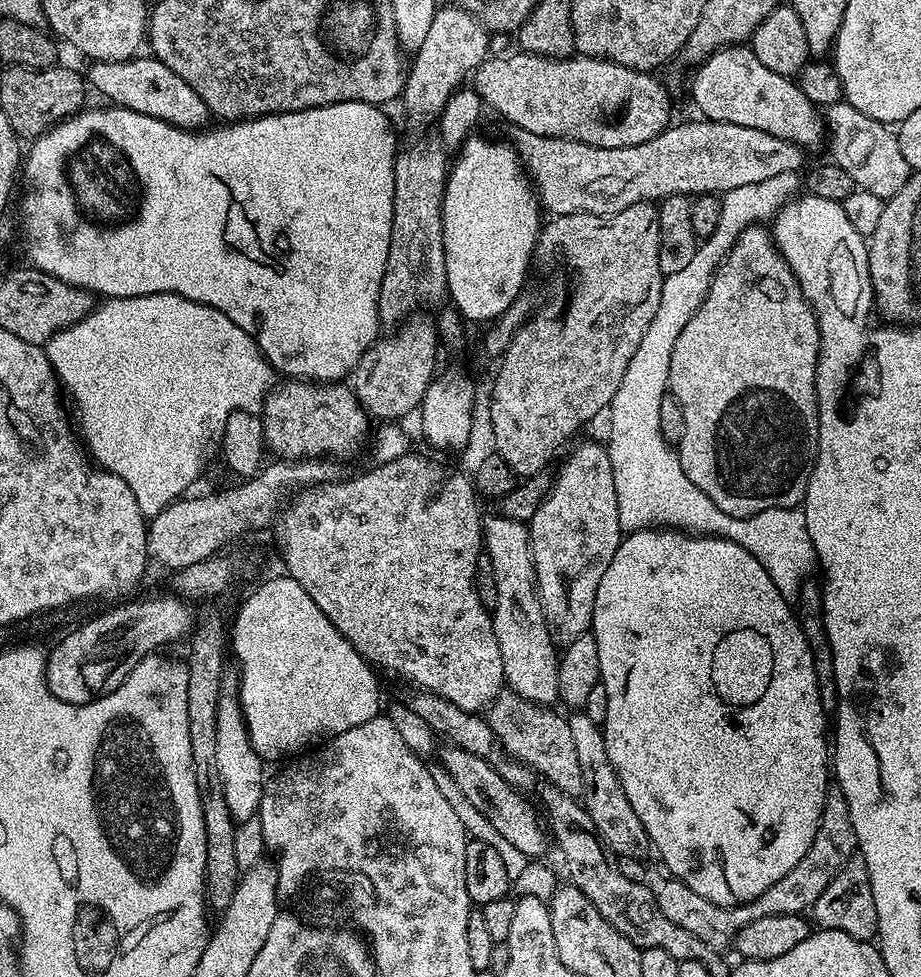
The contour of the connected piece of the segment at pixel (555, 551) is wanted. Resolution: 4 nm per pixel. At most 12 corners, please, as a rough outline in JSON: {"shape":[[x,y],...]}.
{"shape":[[603,443],[580,444],[526,527],[544,625],[591,629],[622,539]]}

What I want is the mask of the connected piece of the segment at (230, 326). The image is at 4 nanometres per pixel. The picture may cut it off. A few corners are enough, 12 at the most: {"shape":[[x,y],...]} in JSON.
{"shape":[[108,298],[46,343],[145,518],[274,369],[222,310]]}

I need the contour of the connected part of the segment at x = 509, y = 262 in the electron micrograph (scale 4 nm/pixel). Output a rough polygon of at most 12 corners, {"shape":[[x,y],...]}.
{"shape":[[515,147],[447,169],[448,296],[492,322],[525,291],[542,209]]}

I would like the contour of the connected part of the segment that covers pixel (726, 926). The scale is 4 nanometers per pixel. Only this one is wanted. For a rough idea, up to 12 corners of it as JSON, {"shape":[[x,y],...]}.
{"shape":[[829,787],[806,858],[757,900],[727,908],[686,882],[655,885],[662,914],[724,950],[742,926],[807,913],[857,851]]}

